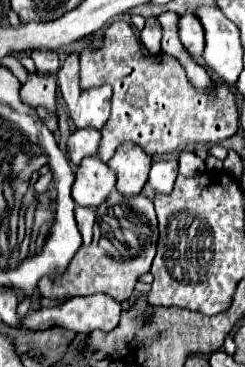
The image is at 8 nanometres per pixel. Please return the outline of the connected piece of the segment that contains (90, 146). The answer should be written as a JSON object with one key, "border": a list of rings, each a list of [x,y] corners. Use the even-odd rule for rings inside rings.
{"border":[[[94,128],[76,130],[68,138],[68,156],[70,156],[72,164],[78,166],[82,162],[82,158],[86,158],[86,156],[98,156],[100,140],[102,140],[100,130],[94,130]]]}

